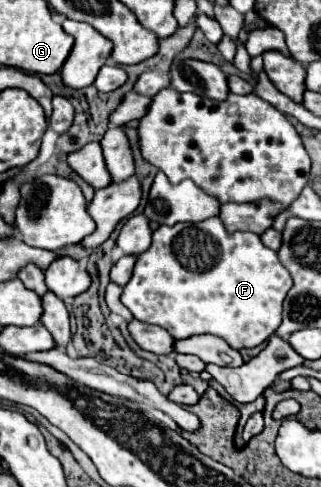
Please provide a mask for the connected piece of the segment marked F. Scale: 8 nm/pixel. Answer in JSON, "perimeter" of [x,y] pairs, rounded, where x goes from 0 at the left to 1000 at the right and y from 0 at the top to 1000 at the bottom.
{"perimeter":[[[657,446],[657,450],[626,454],[626,458],[551,458],[551,462],[539,462],[539,466],[502,462],[502,466],[477,478],[477,499],[470,499],[470,507],[427,528],[414,569],[408,569],[408,577],[389,585],[383,606],[377,606],[377,618],[383,618],[383,626],[414,643],[414,651],[421,651],[427,659],[445,659],[445,663],[458,663],[458,667],[508,671],[508,676],[520,676],[545,696],[583,696],[583,692],[601,692],[601,688],[657,684],[657,688],[676,688],[676,692],[701,696],[726,717],[745,721],[745,717],[763,717],[763,713],[782,717],[782,713],[813,708],[819,700],[832,700],[832,696],[863,680],[863,671],[875,667],[882,614],[894,610],[894,598],[907,593],[907,585],[913,585],[913,577],[907,577],[900,556],[875,544],[863,520],[844,515],[838,507],[826,507],[826,503],[813,499],[813,487],[807,487],[807,483],[794,483],[794,478],[757,478],[757,474],[707,478],[701,462],[688,462],[688,450],[682,450],[682,446]]]}

